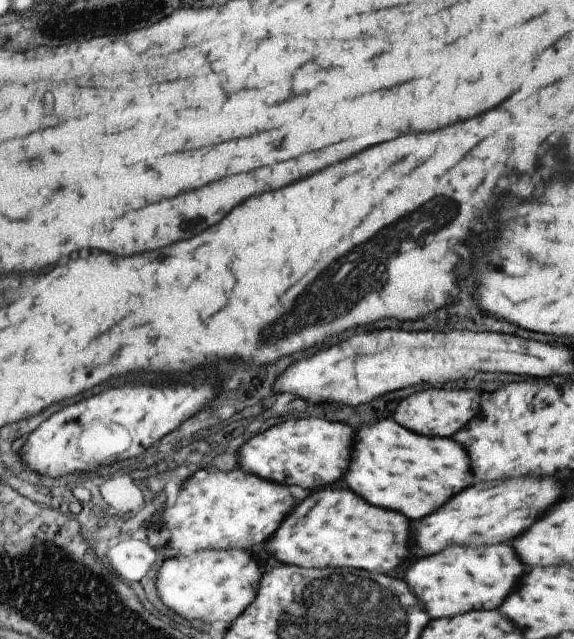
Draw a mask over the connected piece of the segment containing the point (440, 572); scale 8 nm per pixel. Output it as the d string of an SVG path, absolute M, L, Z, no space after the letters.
M510 544L484 546L484 548L464 548L452 546L440 554L420 558L410 564L406 572L406 582L412 592L422 600L430 618L456 616L470 610L492 610L498 608L508 594L512 594L516 582L526 572L526 566L518 560Z

